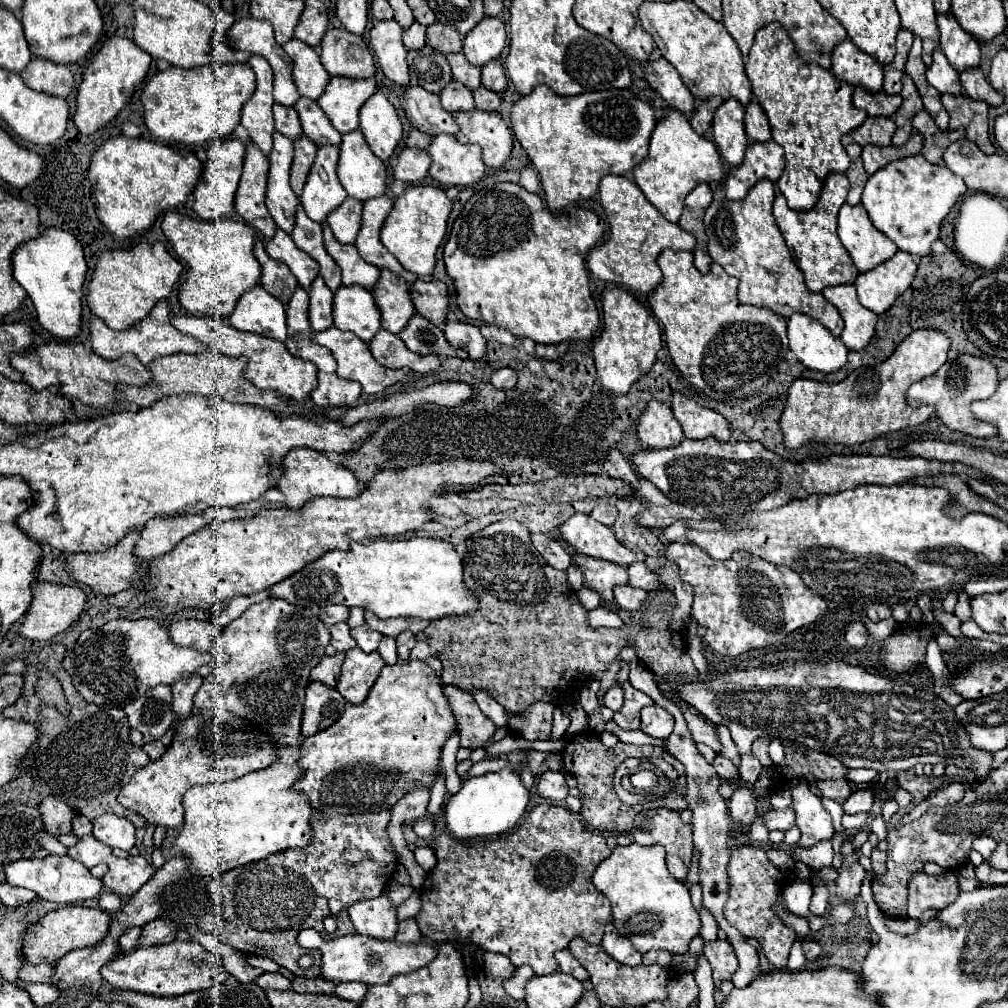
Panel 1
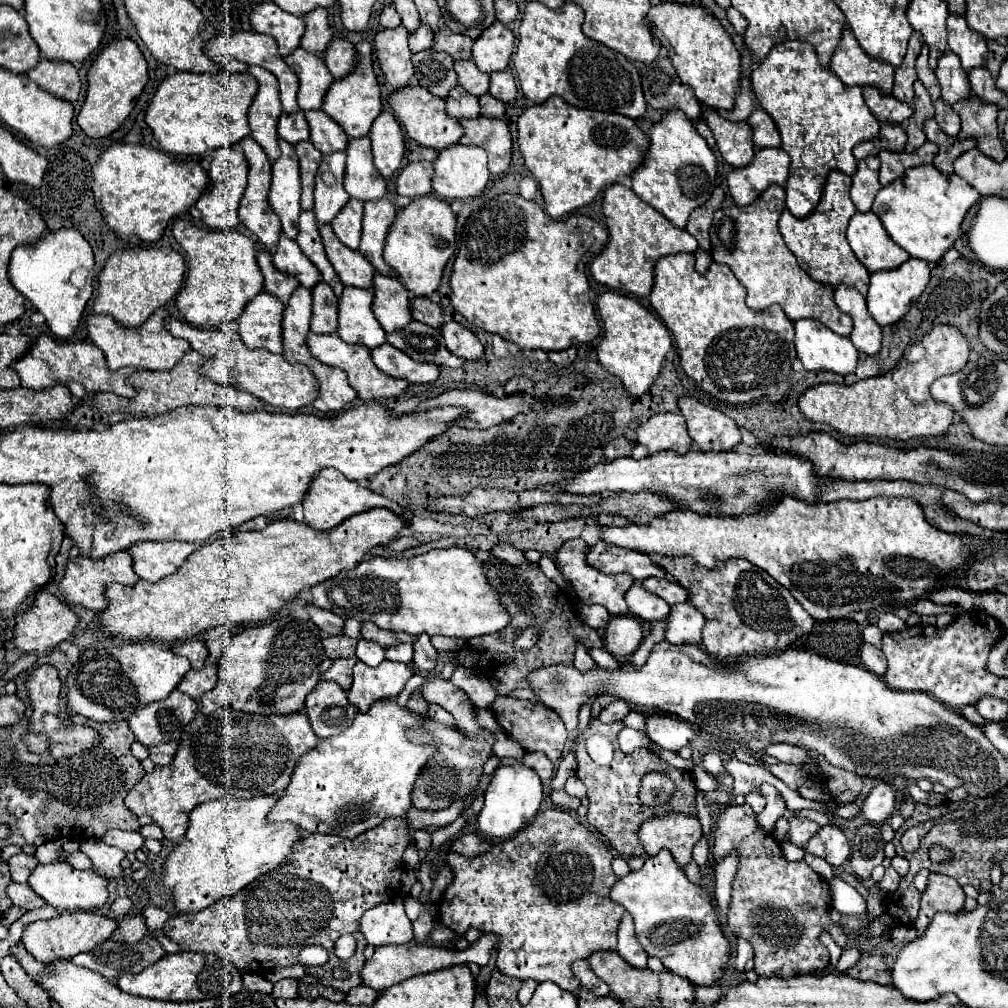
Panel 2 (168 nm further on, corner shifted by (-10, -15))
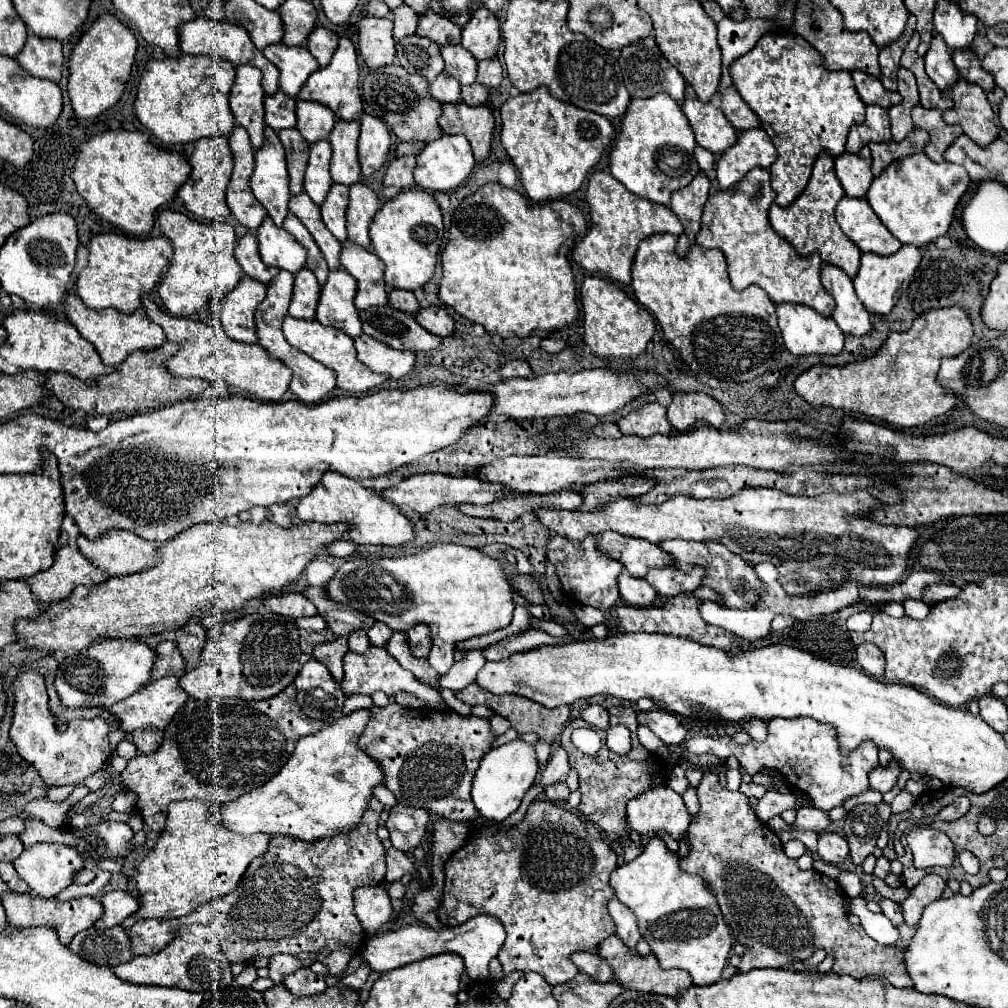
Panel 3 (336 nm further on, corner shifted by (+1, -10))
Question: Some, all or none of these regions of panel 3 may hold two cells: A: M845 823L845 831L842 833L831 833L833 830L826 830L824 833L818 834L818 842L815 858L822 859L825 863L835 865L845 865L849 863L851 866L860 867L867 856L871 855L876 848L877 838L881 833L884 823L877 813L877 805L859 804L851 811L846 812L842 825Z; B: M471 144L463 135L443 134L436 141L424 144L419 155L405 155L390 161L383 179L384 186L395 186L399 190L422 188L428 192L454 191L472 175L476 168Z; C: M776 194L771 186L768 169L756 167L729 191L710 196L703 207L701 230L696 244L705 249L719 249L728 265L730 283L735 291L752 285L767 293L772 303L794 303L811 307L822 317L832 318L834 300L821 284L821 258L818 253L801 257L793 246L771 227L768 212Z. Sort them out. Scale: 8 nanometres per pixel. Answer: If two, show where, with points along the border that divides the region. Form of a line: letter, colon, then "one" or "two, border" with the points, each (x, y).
A: two, border (842, 832), (848, 846), (848, 860)
B: two, border (416, 156), (415, 166), (412, 171), (416, 186)
C: one

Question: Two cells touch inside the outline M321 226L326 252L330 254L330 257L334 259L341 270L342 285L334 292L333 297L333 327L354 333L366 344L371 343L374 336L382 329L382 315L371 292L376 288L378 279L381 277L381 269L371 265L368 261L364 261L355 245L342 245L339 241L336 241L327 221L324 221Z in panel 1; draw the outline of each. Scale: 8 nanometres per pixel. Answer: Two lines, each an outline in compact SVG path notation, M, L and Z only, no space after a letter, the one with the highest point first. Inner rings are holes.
M324 221L321 226L326 252L340 267L342 285L358 285L374 290L381 277L381 269L364 261L355 245L342 245L336 241L327 221Z
M341 285L334 292L333 327L349 331L368 344L382 329L382 315L371 290L358 285Z

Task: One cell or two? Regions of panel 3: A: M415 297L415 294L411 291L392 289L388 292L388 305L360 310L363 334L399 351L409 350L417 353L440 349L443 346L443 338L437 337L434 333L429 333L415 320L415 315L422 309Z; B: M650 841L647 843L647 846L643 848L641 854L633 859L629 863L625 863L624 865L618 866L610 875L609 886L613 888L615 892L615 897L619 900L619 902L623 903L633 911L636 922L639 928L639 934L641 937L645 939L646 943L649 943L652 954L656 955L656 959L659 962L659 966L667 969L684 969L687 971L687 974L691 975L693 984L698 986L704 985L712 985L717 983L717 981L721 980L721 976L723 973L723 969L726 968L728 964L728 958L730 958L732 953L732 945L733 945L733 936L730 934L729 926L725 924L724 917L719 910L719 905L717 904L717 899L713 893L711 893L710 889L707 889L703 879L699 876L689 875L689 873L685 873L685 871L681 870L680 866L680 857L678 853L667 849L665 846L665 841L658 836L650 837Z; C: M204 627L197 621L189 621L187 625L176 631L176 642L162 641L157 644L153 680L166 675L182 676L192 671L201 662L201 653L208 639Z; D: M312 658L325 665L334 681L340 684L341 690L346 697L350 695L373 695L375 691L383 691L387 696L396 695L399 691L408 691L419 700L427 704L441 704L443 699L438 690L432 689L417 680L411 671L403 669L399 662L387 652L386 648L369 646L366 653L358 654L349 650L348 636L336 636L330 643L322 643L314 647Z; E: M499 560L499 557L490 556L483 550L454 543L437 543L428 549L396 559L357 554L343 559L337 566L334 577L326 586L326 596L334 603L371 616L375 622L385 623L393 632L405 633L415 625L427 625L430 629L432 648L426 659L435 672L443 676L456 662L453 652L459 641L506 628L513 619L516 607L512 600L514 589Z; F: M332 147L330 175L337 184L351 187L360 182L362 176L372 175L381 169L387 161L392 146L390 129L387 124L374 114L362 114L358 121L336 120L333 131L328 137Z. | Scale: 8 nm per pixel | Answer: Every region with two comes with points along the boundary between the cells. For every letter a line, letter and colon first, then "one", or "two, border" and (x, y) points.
A: two, border (388, 305), (390, 304), (397, 310), (414, 316)
B: one
C: two, border (176, 641), (176, 646), (185, 661), (183, 672)
D: two, border (350, 650), (342, 657), (343, 676), (340, 683)
E: one
F: two, border (360, 122), (357, 158), (362, 175)

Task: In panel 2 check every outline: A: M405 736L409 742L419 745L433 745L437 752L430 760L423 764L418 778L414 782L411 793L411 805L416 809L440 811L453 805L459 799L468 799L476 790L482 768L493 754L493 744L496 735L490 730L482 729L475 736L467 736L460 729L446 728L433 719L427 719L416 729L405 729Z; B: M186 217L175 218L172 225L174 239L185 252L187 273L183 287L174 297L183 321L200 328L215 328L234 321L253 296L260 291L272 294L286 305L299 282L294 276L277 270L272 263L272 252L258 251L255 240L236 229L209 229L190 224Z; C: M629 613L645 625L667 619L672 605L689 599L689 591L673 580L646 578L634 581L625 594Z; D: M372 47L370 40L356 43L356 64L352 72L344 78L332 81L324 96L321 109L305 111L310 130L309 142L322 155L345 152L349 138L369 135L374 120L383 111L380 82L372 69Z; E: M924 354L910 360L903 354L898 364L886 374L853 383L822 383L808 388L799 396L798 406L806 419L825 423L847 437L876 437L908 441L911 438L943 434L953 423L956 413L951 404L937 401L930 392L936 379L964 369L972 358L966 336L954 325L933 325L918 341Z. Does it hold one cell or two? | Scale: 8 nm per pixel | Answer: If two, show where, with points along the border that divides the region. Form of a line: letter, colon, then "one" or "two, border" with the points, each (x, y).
A: one
B: two, border (257, 250), (255, 260), (262, 276), (263, 290)
C: two, border (642, 581), (641, 583), (645, 589), (659, 595), (670, 607)
D: two, border (320, 109), (327, 113), (349, 137)
E: one

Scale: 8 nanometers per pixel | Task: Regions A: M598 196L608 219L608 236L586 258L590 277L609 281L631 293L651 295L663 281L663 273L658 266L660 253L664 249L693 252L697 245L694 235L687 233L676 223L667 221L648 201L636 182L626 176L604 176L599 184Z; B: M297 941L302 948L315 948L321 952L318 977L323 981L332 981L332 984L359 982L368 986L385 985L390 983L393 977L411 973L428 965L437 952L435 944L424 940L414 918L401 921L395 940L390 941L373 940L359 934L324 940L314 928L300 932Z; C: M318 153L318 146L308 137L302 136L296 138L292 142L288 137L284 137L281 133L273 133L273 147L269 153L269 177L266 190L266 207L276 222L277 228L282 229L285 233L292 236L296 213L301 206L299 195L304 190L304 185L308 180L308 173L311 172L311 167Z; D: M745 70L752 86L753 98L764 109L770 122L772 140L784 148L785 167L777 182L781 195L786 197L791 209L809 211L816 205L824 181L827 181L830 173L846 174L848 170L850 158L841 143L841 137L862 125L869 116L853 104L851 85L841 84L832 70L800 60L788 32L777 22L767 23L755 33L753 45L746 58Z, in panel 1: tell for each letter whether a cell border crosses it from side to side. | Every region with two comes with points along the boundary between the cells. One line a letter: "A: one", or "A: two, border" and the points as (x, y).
A: one
B: two, border (394, 940), (400, 943), (417, 943), (424, 940)
C: two, border (293, 142), (293, 159), (289, 170), (289, 185), (298, 196)
D: one

